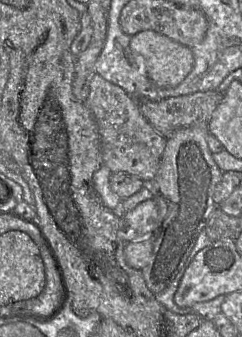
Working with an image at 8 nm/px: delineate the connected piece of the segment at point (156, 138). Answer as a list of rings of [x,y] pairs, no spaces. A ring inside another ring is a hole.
[[[96,73],[90,83],[89,96],[84,103],[98,125],[103,164],[112,173],[129,173],[145,183],[152,181],[160,167],[167,138],[156,131],[142,115],[135,98]]]

